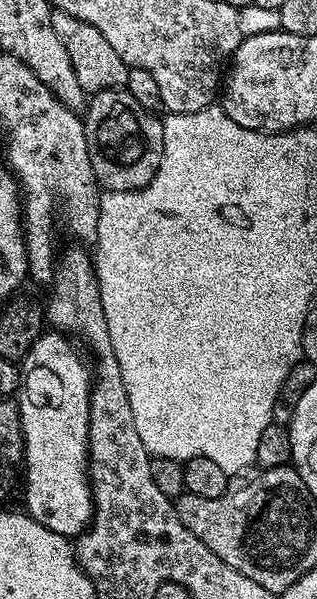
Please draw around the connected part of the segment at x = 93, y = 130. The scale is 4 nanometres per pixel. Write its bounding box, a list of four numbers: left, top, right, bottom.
[83,88,163,193]

